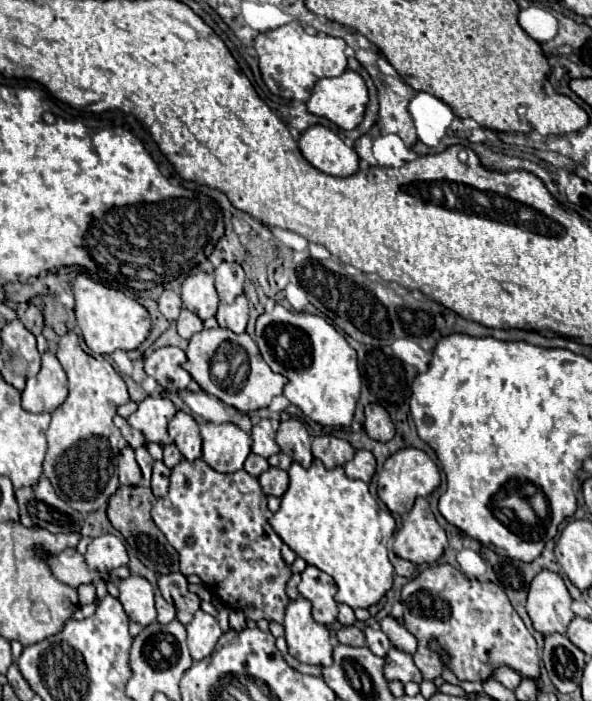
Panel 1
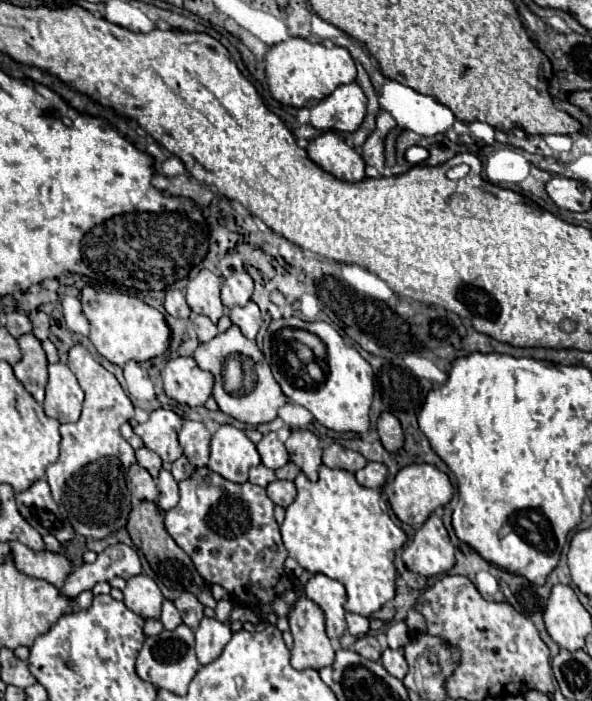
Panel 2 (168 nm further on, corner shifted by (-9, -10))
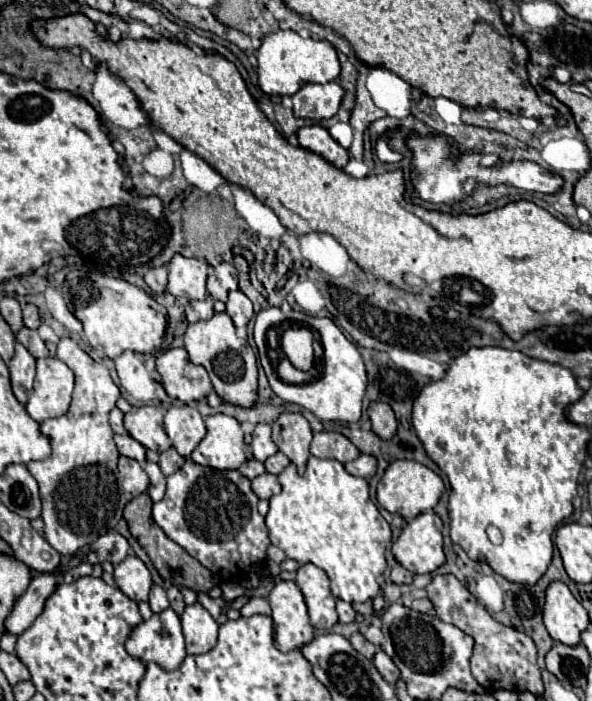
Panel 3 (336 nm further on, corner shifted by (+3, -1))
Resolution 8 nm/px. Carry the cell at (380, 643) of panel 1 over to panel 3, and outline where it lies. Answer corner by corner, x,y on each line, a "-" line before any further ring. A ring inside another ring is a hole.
382,649
376,651
374,665
376,665
378,673
384,677
384,681
388,681
390,685
396,685
396,681
400,679
400,671
398,671
398,667
392,663
392,659

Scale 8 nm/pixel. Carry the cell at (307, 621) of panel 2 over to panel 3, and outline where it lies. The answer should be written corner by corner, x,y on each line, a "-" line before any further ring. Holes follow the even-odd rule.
278,581
268,595
268,603
272,607
276,647
282,653
300,649
312,641
314,627
310,625
304,597
294,581

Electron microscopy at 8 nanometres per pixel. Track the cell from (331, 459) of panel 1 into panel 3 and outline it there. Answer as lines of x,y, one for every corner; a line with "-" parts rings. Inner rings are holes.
328,431
314,435
314,441
310,445
310,453
314,457
336,459
340,463
348,463
360,455
358,447
348,437
344,437
342,433
328,433

